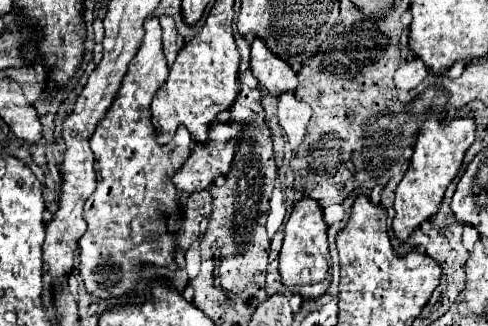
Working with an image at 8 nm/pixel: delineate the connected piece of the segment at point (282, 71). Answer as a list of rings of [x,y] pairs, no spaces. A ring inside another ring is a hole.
[[[253,40],[251,44],[251,72],[257,78],[259,86],[263,86],[271,96],[295,92],[299,84],[289,64],[277,60],[277,56],[273,56],[269,48],[261,44],[261,40]]]

